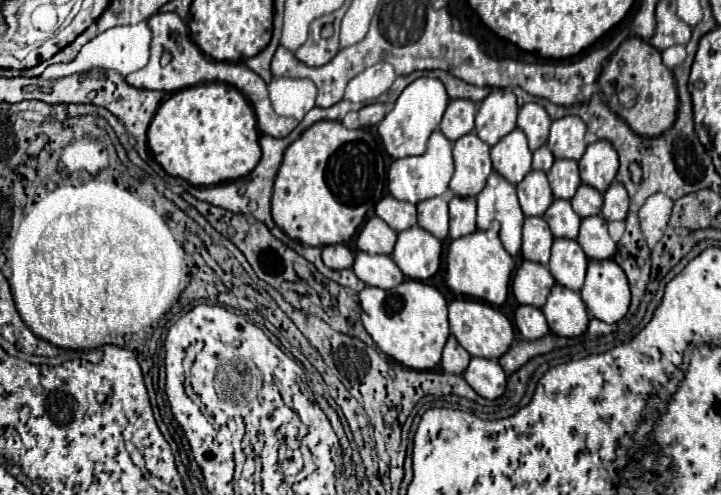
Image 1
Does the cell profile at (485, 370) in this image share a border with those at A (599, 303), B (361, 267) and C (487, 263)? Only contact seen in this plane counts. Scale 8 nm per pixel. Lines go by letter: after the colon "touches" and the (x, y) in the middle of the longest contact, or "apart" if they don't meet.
A: apart
B: apart
C: apart

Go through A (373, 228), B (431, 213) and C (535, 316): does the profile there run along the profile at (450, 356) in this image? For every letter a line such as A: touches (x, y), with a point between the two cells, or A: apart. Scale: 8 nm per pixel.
A: apart
B: apart
C: apart

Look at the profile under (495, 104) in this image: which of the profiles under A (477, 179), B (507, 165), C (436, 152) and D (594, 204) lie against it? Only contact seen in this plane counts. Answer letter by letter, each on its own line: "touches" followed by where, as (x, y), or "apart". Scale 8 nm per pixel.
A: touches (481, 138)
B: touches (503, 136)
C: apart
D: apart

